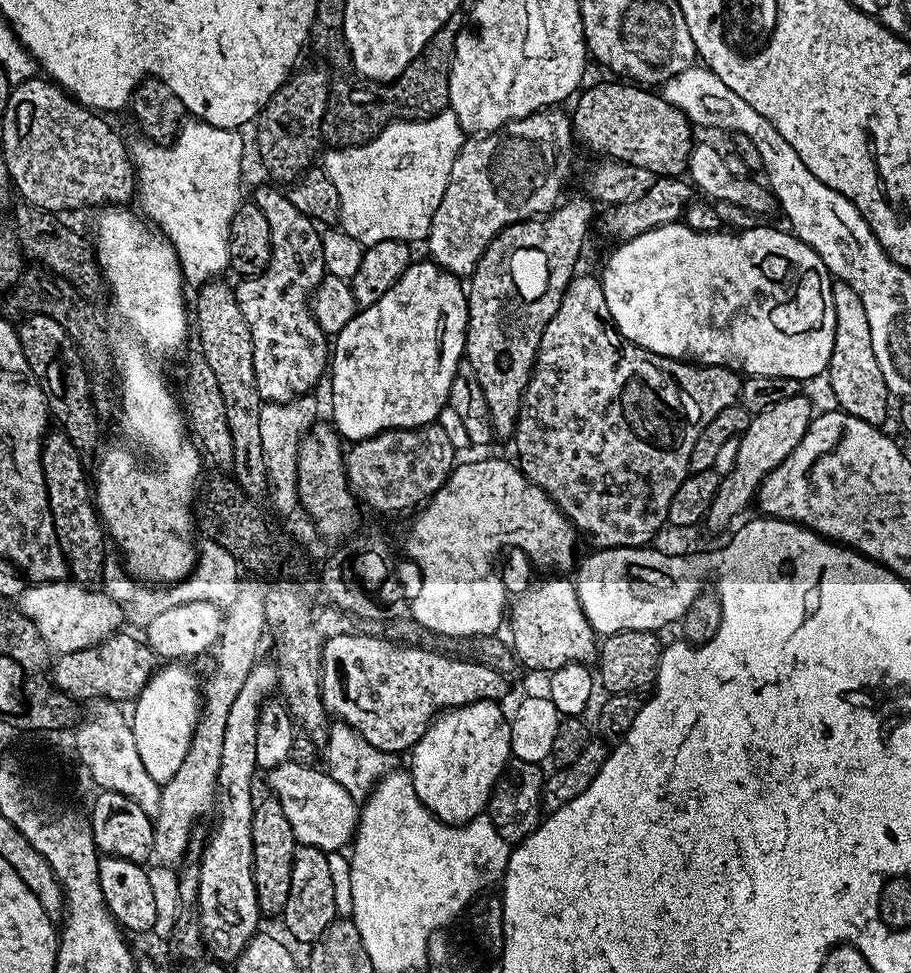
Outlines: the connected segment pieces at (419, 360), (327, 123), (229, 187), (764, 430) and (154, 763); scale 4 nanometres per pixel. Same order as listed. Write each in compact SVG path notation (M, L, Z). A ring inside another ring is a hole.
M417 259L409 266L402 278L374 306L369 308L360 308L356 315L350 318L346 326L334 336L334 343L330 348L330 380L332 376L332 420L335 431L339 433L345 441L355 442L365 440L371 436L377 436L378 433L390 431L398 428L420 428L423 424L433 423L437 419L440 411L448 404L448 395L450 394L451 382L454 381L455 372L458 370L460 361L465 359L464 354L464 335L468 333L468 298L465 285L461 277L454 275L453 272L447 272L439 264L431 259Z
M454 15L440 27L438 34L402 70L398 78L389 80L386 84L377 84L375 80L365 80L359 75L340 76L331 81L331 91L328 93L328 109L324 115L324 132L332 132L332 144L336 146L355 146L365 144L367 140L373 140L378 133L388 124L395 124L398 120L429 120L438 115L439 112L448 108L448 91L450 90L450 70L452 69L452 53L456 51L456 35L462 27L462 20L459 15Z
M195 118L185 119L184 124L180 127L180 133L177 134L170 144L153 144L150 140L143 138L137 138L136 141L131 141L130 151L132 154L132 163L136 169L136 182L138 185L138 200L144 203L143 215L147 217L149 221L159 231L164 233L164 236L174 246L176 251L176 257L180 263L180 269L184 275L185 281L189 285L199 286L205 284L207 280L215 280L221 275L220 271L223 268L229 267L228 263L228 231L230 230L230 222L234 218L236 209L240 207L242 203L242 197L240 197L240 171L244 168L244 140L240 137L239 131L230 128L219 128L218 126L210 126L204 120L198 120Z
M801 394L794 398L786 398L786 402L778 402L766 410L753 415L750 426L739 437L738 456L734 468L728 476L723 477L718 486L718 494L708 507L706 524L712 528L724 528L760 491L760 484L772 473L786 457L802 442L808 424L814 415L812 404Z
M168 664L157 667L156 671L148 680L148 684L141 690L139 696L134 701L132 716L130 712L130 734L136 739L136 745L142 758L142 766L149 770L150 777L156 782L163 783L173 778L185 759L186 753L191 746L193 732L196 730L197 720L202 715L202 688L197 682L196 676L188 668L183 668L180 664ZM177 740L181 743L179 752L172 756L172 764L168 755L172 752L172 743Z

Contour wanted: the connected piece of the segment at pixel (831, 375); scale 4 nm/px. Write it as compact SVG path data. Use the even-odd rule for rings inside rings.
M833 279L832 297L834 298L834 350L830 354L830 362L826 373L826 381L832 387L832 396L837 400L839 411L858 418L867 424L883 425L888 416L888 400L890 393L886 386L886 378L882 378L882 370L878 366L878 358L874 358L874 346L870 342L870 321L866 319L866 310L862 306L862 298L858 298L854 286Z

